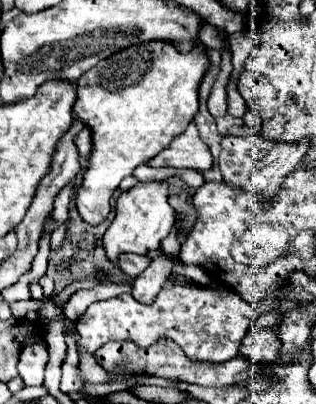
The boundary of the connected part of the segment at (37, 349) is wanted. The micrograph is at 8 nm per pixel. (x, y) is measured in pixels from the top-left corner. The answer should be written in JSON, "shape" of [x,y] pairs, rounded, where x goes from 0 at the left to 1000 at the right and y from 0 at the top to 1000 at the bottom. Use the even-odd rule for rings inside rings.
{"shape":[[[89,847],[63,876],[57,926],[82,955],[120,955],[139,946],[139,916],[152,901],[152,856],[139,847]]]}

